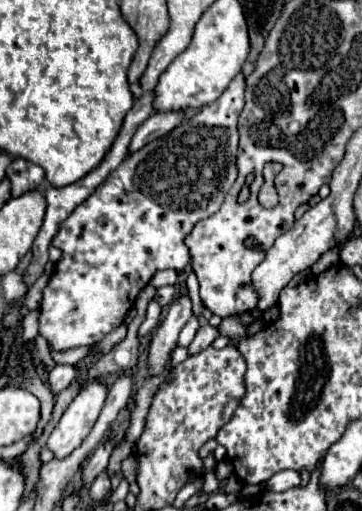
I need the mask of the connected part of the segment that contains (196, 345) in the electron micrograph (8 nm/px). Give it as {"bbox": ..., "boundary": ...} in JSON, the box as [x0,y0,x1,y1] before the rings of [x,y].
{"bbox":[188,325,220,355],"boundary":[[[212,325],[200,327],[198,333],[196,333],[196,337],[194,337],[194,341],[192,341],[190,347],[188,347],[190,355],[194,355],[194,353],[198,353],[198,351],[202,351],[202,349],[206,349],[206,347],[210,347],[212,341],[214,341],[218,335],[220,335],[218,327],[212,327]]]}

